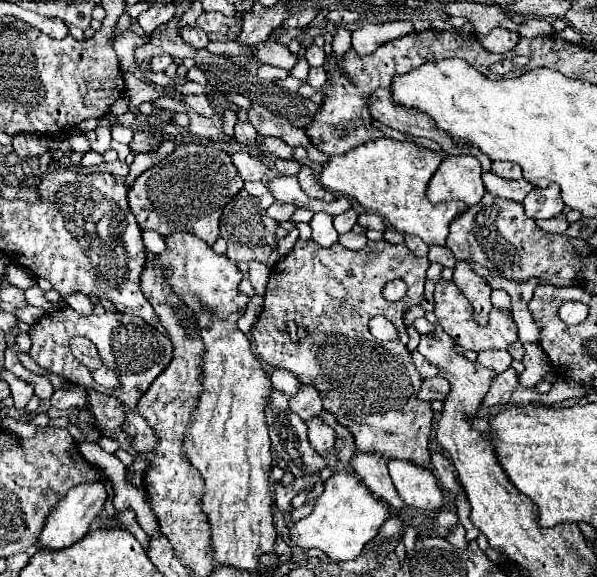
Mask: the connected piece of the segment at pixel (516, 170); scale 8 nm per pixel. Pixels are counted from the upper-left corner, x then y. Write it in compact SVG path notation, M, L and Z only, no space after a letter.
M492 162L492 172L498 174L500 178L508 178L508 180L522 178L520 166L514 162Z

